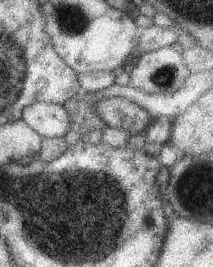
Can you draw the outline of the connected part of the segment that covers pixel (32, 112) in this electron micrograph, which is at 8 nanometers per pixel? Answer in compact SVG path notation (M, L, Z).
M38 101L25 106L23 119L43 137L60 138L72 130L73 120L68 109L60 103Z

